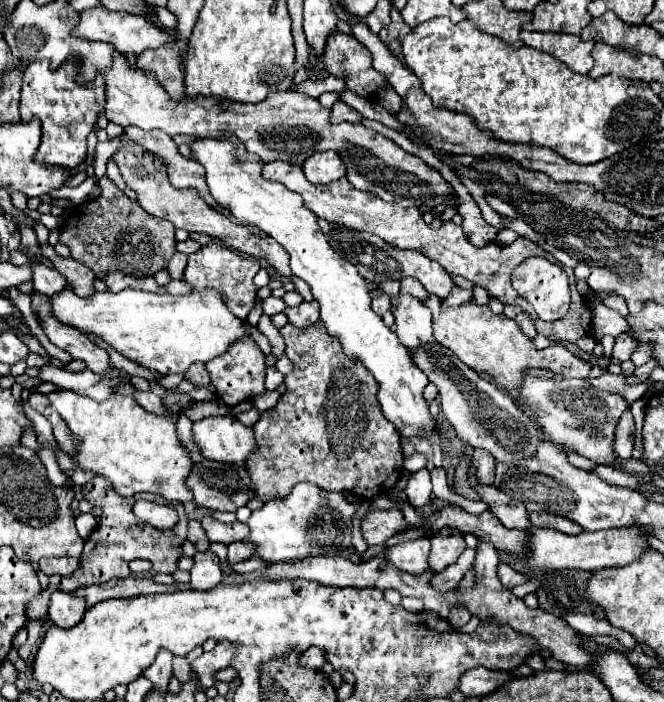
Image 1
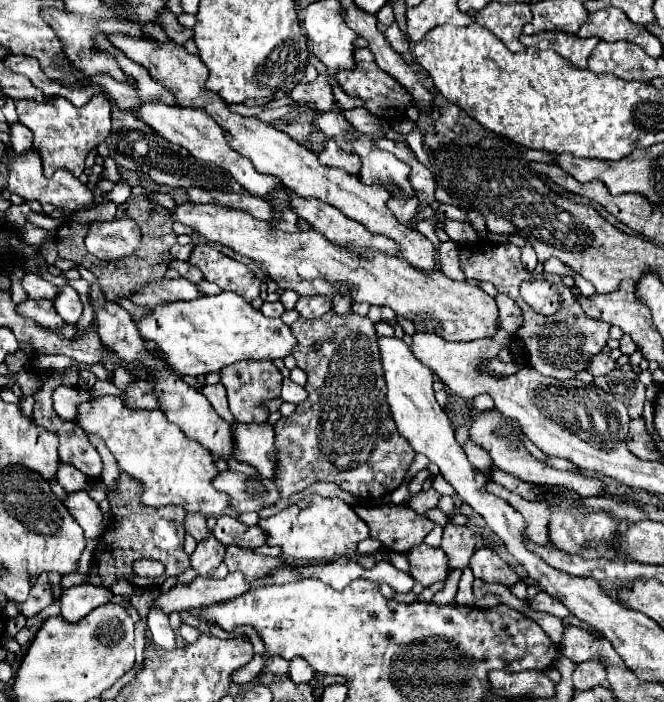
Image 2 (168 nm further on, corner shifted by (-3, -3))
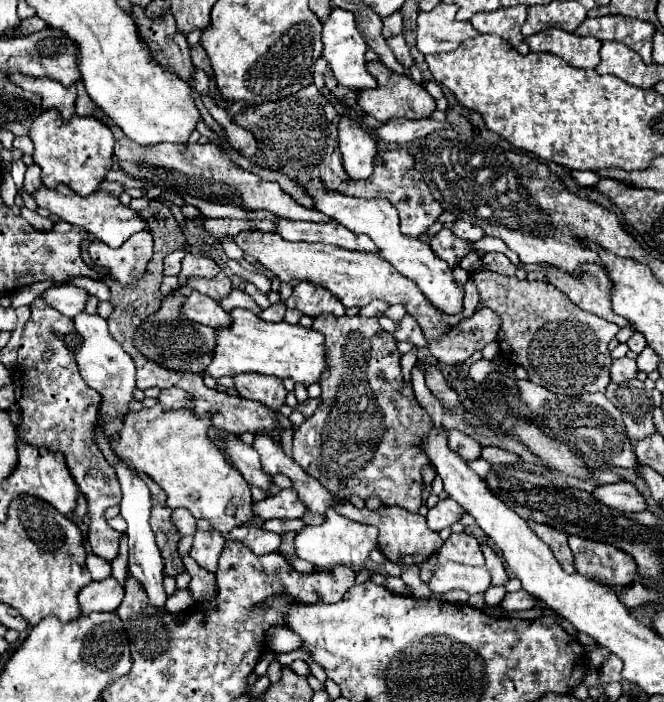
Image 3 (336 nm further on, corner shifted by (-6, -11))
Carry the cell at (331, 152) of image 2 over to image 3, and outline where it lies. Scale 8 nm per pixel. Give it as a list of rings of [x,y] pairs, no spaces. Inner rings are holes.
[[[342,116],[338,124],[338,140],[348,176],[352,176],[352,180],[368,178],[372,174],[374,156],[378,154],[374,136],[368,134],[364,126],[354,122],[352,118]]]

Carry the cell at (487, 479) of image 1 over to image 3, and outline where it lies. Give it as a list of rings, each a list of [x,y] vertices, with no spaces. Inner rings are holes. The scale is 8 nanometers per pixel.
[[[448,430],[448,446],[466,462],[480,458],[480,444],[460,430]]]

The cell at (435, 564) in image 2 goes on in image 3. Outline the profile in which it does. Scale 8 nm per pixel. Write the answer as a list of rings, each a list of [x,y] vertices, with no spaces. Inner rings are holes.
[[[450,562],[448,566],[440,566],[428,580],[428,588],[432,594],[444,594],[448,590],[464,590],[468,594],[486,592],[490,586],[490,572],[474,566],[460,566]]]

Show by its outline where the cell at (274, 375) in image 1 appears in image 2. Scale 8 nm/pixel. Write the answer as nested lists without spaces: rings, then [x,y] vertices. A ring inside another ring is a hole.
[[[285,378],[283,380],[283,390],[281,390],[281,400],[299,404],[301,400],[305,400],[305,390],[301,386],[297,386],[291,378]]]

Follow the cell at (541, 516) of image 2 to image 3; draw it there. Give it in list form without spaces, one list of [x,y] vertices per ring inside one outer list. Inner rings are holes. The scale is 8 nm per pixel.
[[[532,520],[528,524],[532,524],[532,530],[536,532],[536,536],[552,548],[552,552],[554,552],[556,560],[560,560],[562,568],[568,574],[574,574],[576,572],[574,570],[574,556],[572,556],[572,550],[568,546],[568,534],[566,532],[556,532],[556,528],[548,528],[546,524],[536,524]]]

